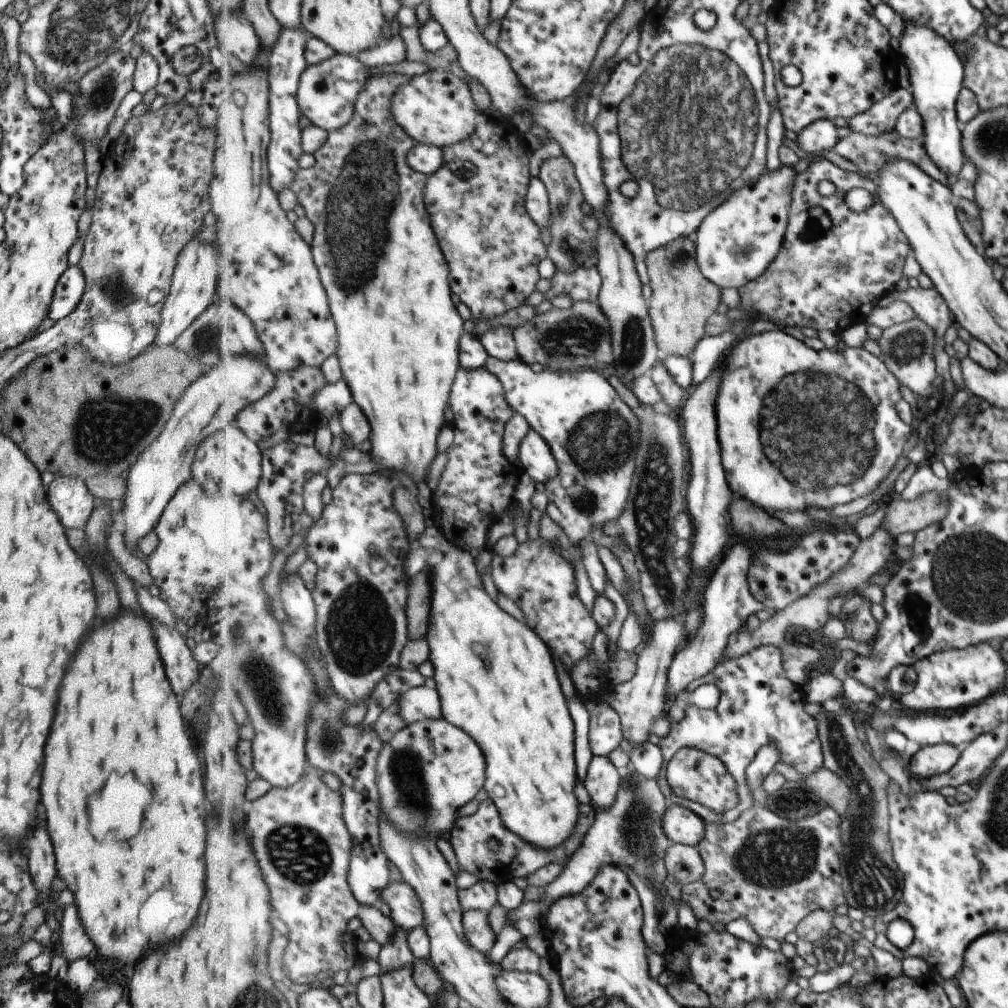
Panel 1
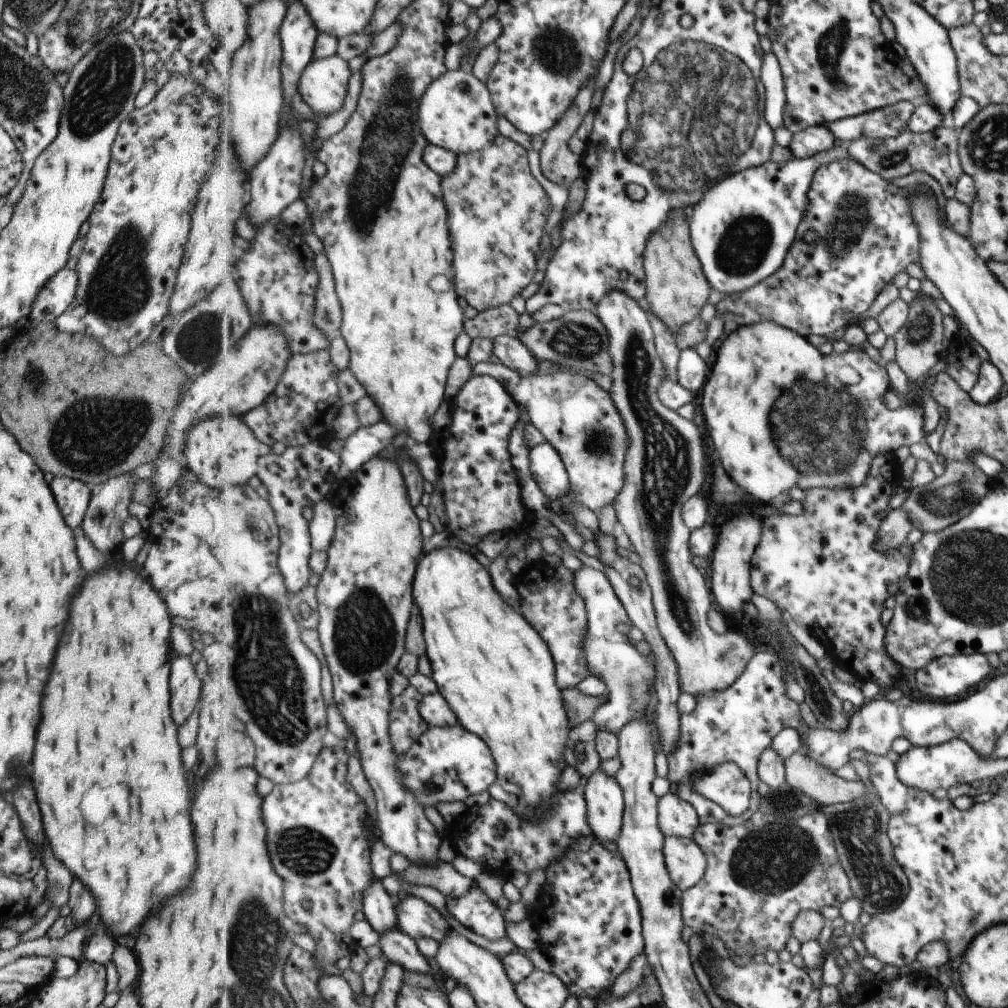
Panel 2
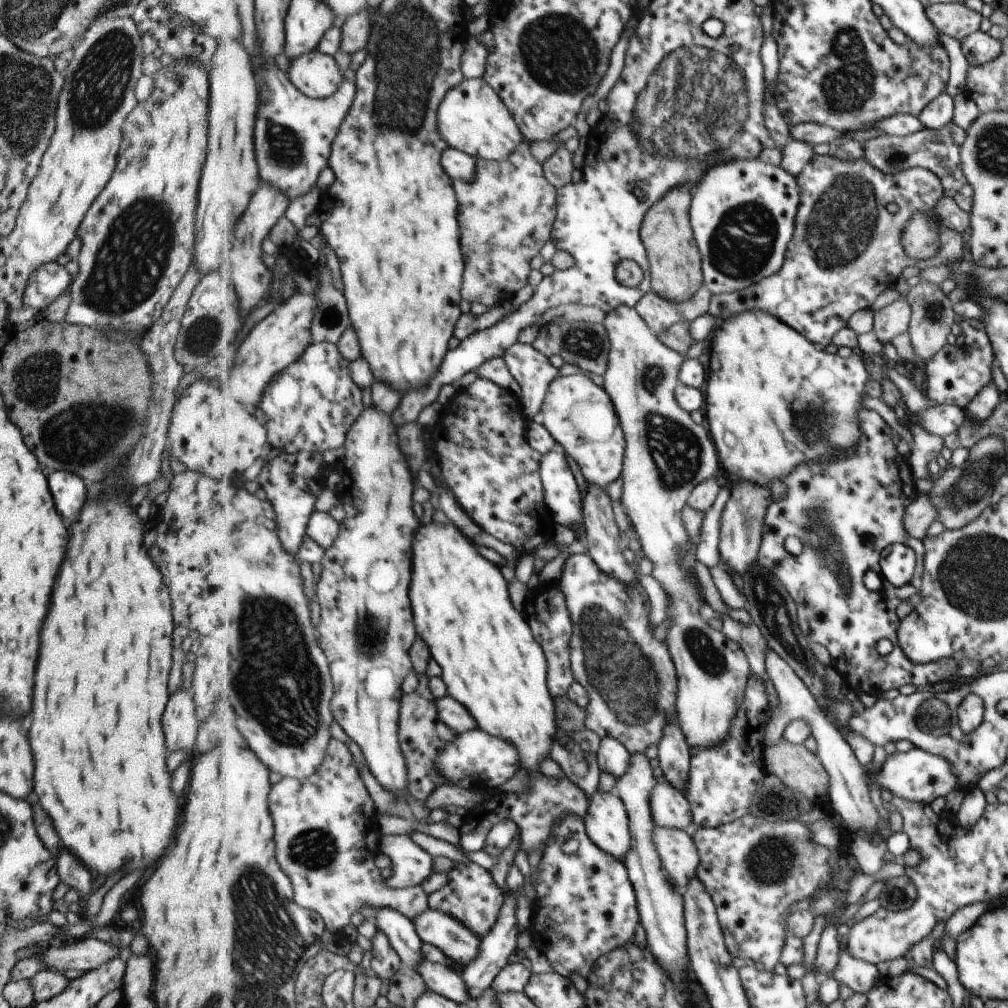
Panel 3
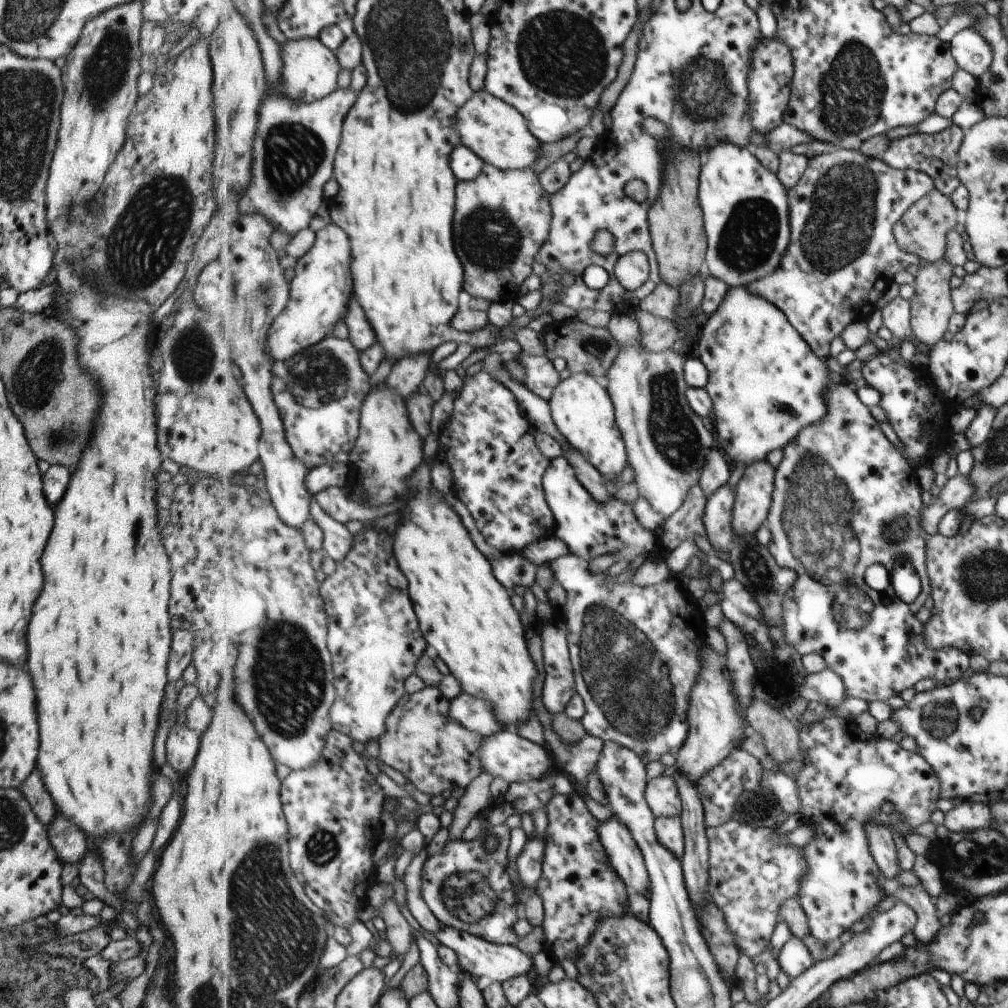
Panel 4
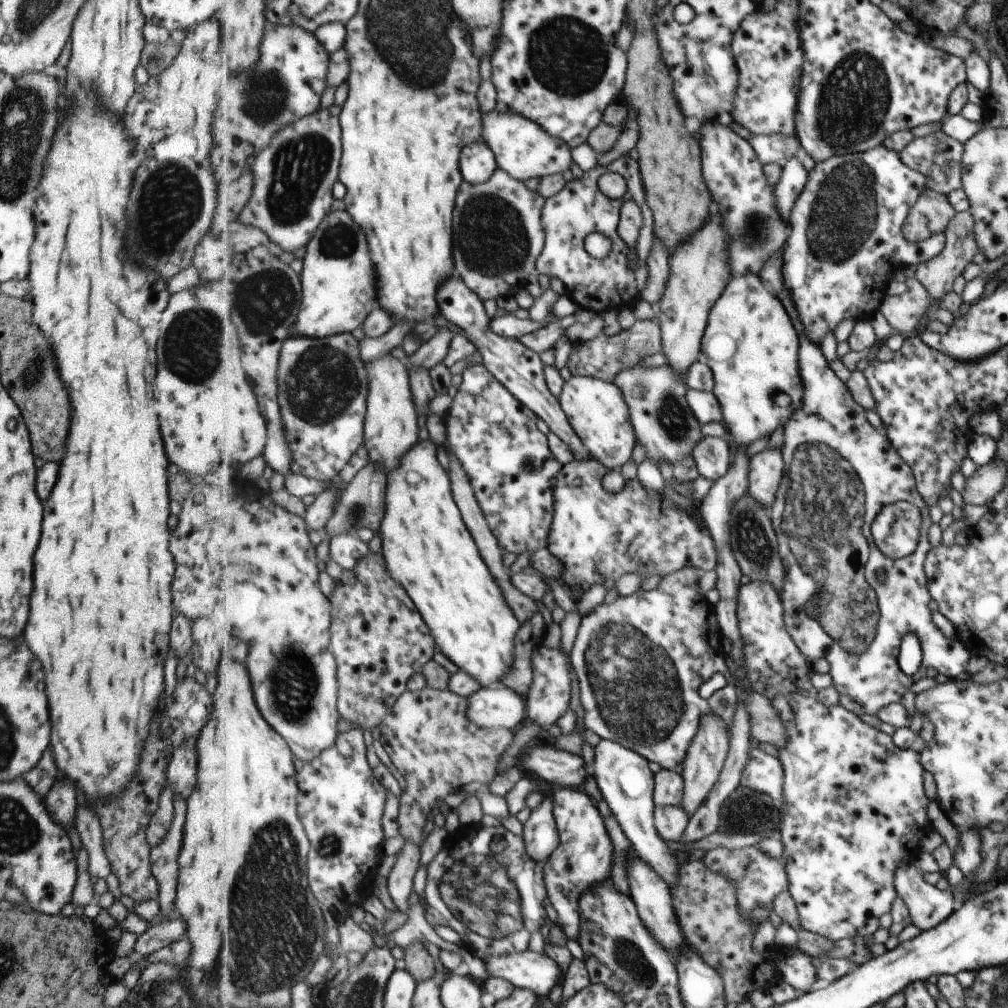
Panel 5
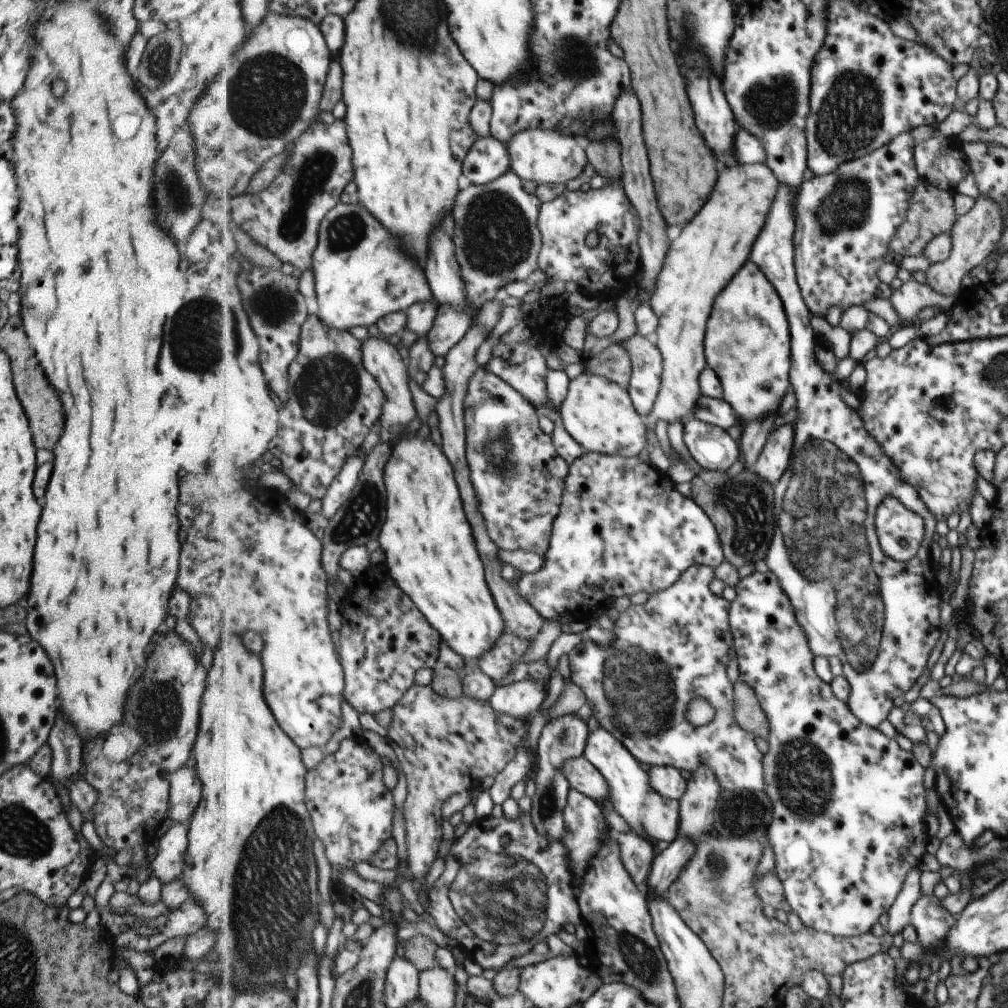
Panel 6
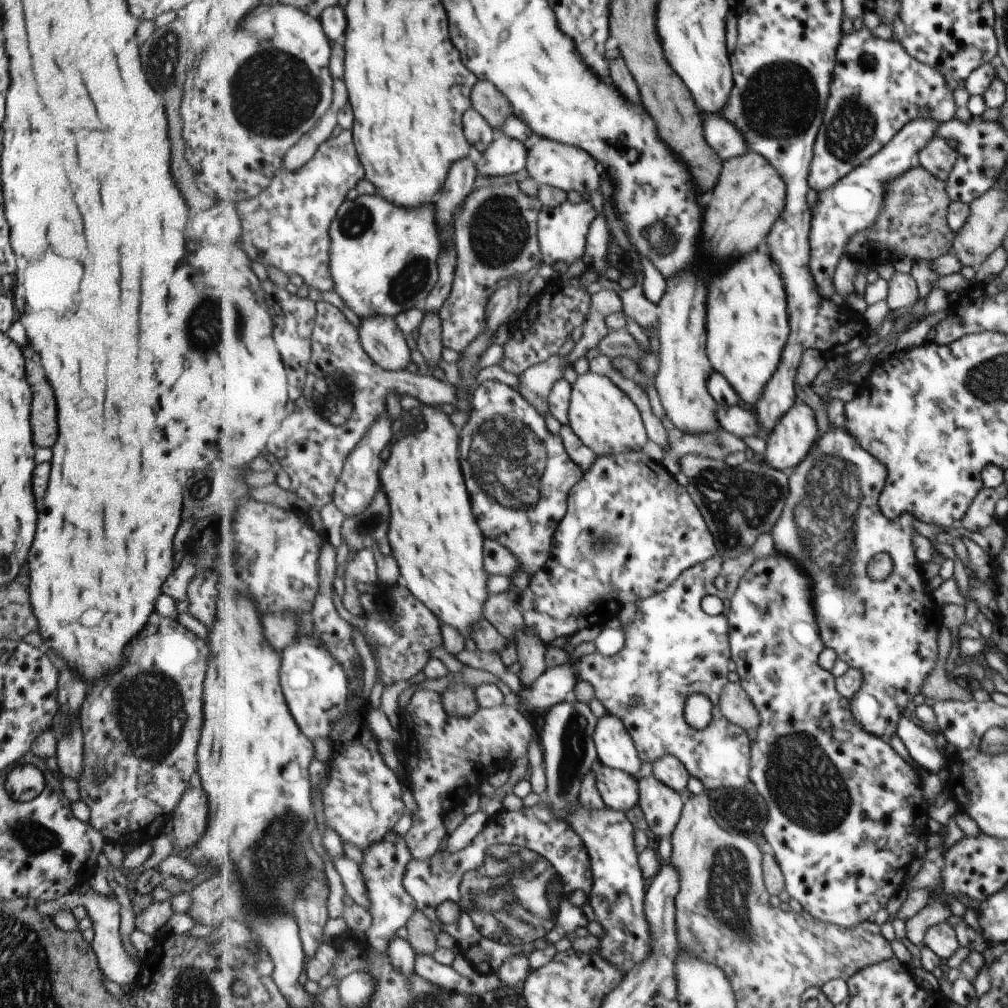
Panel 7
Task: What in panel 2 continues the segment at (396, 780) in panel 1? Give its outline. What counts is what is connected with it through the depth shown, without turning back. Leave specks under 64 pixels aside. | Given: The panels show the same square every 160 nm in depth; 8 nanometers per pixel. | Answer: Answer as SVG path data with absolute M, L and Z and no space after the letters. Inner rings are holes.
M461 724L450 727L431 727L406 755L400 756L400 769L404 774L404 783L417 795L422 805L437 806L439 803L462 801L471 796L489 790L497 782L497 762L491 754L491 748L474 732L465 730Z

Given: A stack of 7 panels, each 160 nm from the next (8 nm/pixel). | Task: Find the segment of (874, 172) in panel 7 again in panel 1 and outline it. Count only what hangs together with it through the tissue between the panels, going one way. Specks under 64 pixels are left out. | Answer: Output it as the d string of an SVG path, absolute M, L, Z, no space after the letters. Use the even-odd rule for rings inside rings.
M819 160L812 162L808 168L797 174L795 190L793 190L793 202L789 208L789 226L783 248L779 256L775 258L772 266L763 276L747 282L739 288L741 307L745 310L753 310L759 315L759 319L768 320L782 328L813 328L818 330L830 330L839 335L841 330L847 330L850 326L867 322L869 316L876 310L879 300L885 295L885 290L891 290L891 286L901 276L901 266L905 256L911 252L908 240L897 227L895 219L885 210L885 206L875 197L875 204L867 208L865 212L853 212L847 206L846 197L853 188L864 187L869 192L877 193L877 186L871 178L864 176L863 172L847 172L839 166L835 166L831 160ZM823 180L830 181L836 187L836 193L831 196L823 196L819 192L819 184ZM813 206L827 208L832 226L823 231L813 224L809 210Z

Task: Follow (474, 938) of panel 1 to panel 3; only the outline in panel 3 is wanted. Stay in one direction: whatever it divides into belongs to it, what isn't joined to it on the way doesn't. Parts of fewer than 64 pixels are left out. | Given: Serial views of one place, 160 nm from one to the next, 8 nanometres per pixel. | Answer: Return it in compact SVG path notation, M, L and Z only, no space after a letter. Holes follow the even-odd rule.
M455 861L447 873L446 885L428 895L430 908L461 921L478 936L486 937L498 921L506 895L491 872L471 861Z

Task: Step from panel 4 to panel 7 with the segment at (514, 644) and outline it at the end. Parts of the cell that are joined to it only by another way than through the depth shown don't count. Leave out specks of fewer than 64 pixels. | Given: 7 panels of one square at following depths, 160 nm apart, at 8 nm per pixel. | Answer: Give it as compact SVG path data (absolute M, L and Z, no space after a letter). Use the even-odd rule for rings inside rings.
M423 405L423 412L425 412L425 428L419 430L417 434L411 432L403 438L399 438L395 444L393 444L393 454L391 458L383 464L381 468L381 484L383 484L383 490L385 494L389 496L389 502L391 502L391 530L389 530L389 540L391 540L391 546L393 546L393 554L401 566L401 578L405 578L405 584L409 590L417 597L420 598L428 607L433 611L433 614L437 615L437 618L442 623L450 624L454 626L465 637L465 648L475 652L478 649L474 635L474 628L478 625L480 620L483 620L483 606L489 598L489 590L487 590L487 576L488 571L484 567L484 542L486 536L484 530L480 527L478 518L475 518L473 514L473 506L471 506L471 494L467 492L467 486L465 486L465 478L463 478L463 470L461 470L461 462L459 462L459 432L455 428L455 424L451 422L451 416L445 414L442 409L435 405Z

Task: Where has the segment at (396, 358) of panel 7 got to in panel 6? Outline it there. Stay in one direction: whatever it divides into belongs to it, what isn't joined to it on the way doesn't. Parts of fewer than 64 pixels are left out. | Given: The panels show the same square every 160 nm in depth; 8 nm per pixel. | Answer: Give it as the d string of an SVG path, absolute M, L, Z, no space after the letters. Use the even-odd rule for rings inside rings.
M381 333L380 336L368 336L363 341L364 365L371 374L374 374L378 378L388 396L388 400L384 406L384 414L379 421L382 424L382 438L385 442L389 442L389 440L399 440L401 428L417 418L417 410L415 410L411 388L409 388L410 372L408 371L408 366L405 366L401 354L399 354L399 345L394 346Z

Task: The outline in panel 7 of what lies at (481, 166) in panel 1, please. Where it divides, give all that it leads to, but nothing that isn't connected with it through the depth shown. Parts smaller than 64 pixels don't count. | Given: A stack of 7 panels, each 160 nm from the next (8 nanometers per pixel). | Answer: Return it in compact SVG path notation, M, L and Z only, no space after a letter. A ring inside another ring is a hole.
M517 183L498 187L483 187L473 190L463 204L463 212L455 220L454 240L458 250L458 265L453 290L447 302L438 312L442 318L442 339L445 348L463 353L480 335L488 330L488 306L493 294L498 291L499 280L517 278L533 270L542 261L540 235L538 230L543 204L538 197L526 196Z

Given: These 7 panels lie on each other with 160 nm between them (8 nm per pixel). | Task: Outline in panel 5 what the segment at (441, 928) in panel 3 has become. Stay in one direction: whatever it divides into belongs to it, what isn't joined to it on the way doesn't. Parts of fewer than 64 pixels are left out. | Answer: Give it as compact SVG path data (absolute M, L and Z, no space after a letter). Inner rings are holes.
M530 948L510 955L487 955L481 958L488 976L503 977L516 988L532 990L538 996L547 996L555 987L565 982L562 968L546 953L536 953Z

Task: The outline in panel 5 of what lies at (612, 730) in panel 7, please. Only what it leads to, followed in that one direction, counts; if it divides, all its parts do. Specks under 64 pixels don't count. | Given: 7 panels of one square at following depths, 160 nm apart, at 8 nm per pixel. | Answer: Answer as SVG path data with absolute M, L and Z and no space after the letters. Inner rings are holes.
M602 739L594 748L594 752L593 777L600 789L600 795L609 803L613 811L613 818L617 818L619 821L622 831L633 843L638 856L646 861L653 870L656 870L674 892L680 868L677 865L677 858L675 855L669 854L669 846L665 844L655 826L656 774L653 774L649 768L650 760L641 756L637 751L623 746L620 742L609 739Z

